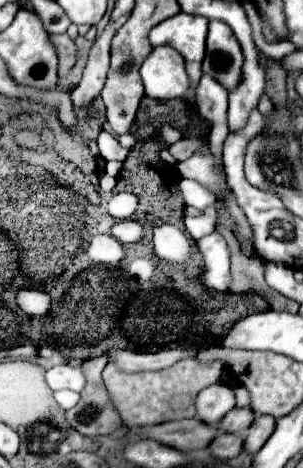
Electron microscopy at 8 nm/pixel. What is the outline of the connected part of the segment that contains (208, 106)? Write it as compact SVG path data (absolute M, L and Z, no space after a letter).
M202 76L200 84L196 88L196 104L198 112L204 120L212 122L210 128L210 154L216 160L216 166L222 166L222 144L228 136L228 126L226 126L226 112L228 112L228 92L216 84L210 76Z

